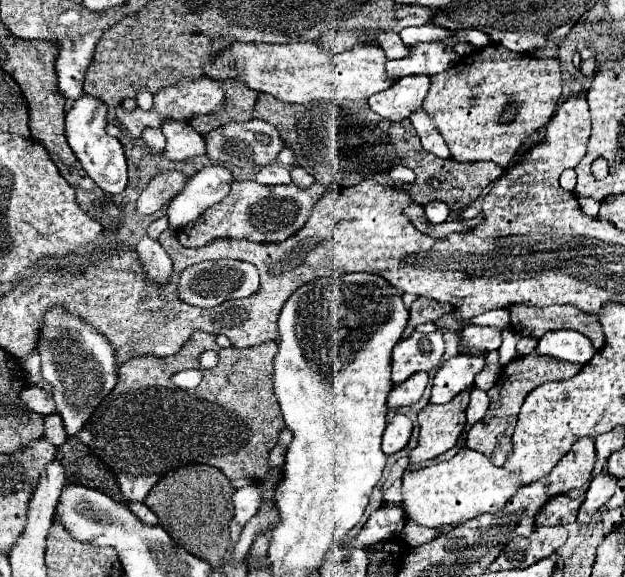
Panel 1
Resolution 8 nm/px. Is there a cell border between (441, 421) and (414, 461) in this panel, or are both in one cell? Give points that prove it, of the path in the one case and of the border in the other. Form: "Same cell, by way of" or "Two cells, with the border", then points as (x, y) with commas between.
Same cell, by way of (434, 440)

